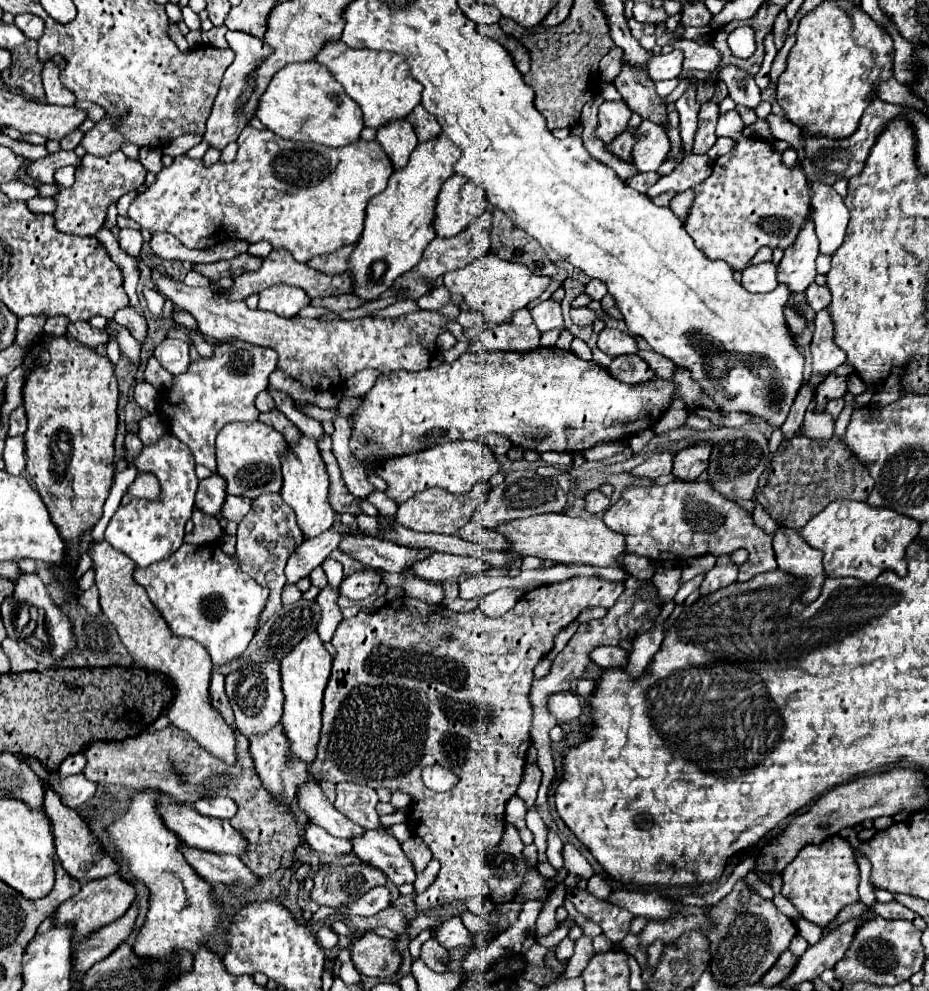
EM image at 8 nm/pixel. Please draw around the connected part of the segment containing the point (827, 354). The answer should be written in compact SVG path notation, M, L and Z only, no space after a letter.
M829 308L817 312L815 316L811 354L813 354L813 372L825 372L825 374L829 374L847 360L845 352L833 340L833 320Z

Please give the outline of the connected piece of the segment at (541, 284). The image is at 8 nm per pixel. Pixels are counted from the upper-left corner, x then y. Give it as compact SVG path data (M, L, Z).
M487 252L487 256L481 256L479 260L471 262L467 268L459 268L455 272L447 272L443 276L443 284L449 292L461 294L463 300L469 304L469 308L481 312L487 322L491 324L505 324L511 322L511 316L515 310L525 308L529 302L537 300L545 288L549 286L549 276L539 276L531 272L525 264L519 262L507 262L499 256Z

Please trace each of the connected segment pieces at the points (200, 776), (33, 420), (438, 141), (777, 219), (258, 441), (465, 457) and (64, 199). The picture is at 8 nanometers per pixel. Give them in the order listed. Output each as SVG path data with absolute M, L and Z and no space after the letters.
M213 672L211 676L211 706L223 716L229 728L235 730L235 754L237 762L233 766L223 764L223 760L211 756L207 750L199 748L191 736L175 726L167 726L161 732L143 732L137 738L127 738L123 742L93 742L83 752L87 756L85 778L97 782L101 786L121 784L133 790L159 790L171 794L177 802L195 804L199 798L211 796L229 796L239 806L235 818L231 818L231 826L243 834L249 844L249 852L243 858L243 864L257 872L259 878L271 876L277 872L281 858L285 852L297 850L305 838L297 830L297 820L293 812L283 812L283 808L275 808L271 804L271 796L267 796L267 788L263 788L259 774L255 772L255 762L251 760L249 740L235 728L233 710L225 696L225 676Z
M43 334L37 342L31 344L29 352L39 358L43 348L49 352L47 364L31 370L31 376L27 376L27 384L23 386L23 406L29 418L29 428L25 432L27 474L33 488L43 498L53 524L67 542L67 562L71 562L77 558L77 546L83 532L95 526L101 518L103 502L107 500L109 488L113 484L113 440L117 432L119 392L113 364L105 354L83 346L81 342L69 340L65 334L59 338Z
M445 134L417 144L407 166L395 170L387 182L387 188L369 200L365 230L355 252L351 254L349 268L349 274L355 280L353 292L359 298L375 300L391 288L397 276L409 272L421 260L423 250L435 238L435 228L431 228L431 220L435 220L435 196L439 194L443 182L455 174L453 166L459 156L459 148Z
M741 136L729 154L717 158L713 174L693 190L695 204L685 228L709 260L723 260L733 270L745 270L763 246L789 248L811 210L811 188L803 170L783 166L773 144L747 136Z
M255 420L251 424L225 424L217 436L217 474L227 482L225 492L233 496L257 498L263 492L279 492L281 490L281 460L279 456L285 452L285 438L275 428Z
M457 440L447 442L441 446L433 446L429 450L409 454L409 456L397 456L389 458L375 474L381 476L387 482L387 494L399 502L415 496L417 492L423 492L427 488L443 488L451 494L467 494L475 484L489 482L491 476L499 472L499 462L495 460L495 454L479 440Z
M121 150L113 152L111 156L93 156L85 154L83 166L75 174L75 184L71 188L61 188L61 192L55 196L57 210L55 226L59 232L65 234L79 234L79 236L95 236L97 230L105 222L107 206L111 202L117 202L123 194L135 190L145 182L145 168L139 160L127 158Z

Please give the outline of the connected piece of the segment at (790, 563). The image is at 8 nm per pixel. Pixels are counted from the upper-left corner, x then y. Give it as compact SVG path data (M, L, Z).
M779 526L777 532L773 534L773 550L775 550L775 558L779 564L779 570L799 576L803 580L807 580L807 592L803 596L803 600L813 602L819 596L821 584L823 584L823 564L821 558L823 554L815 548L811 548L805 538L801 538L797 534L797 530L789 530Z

